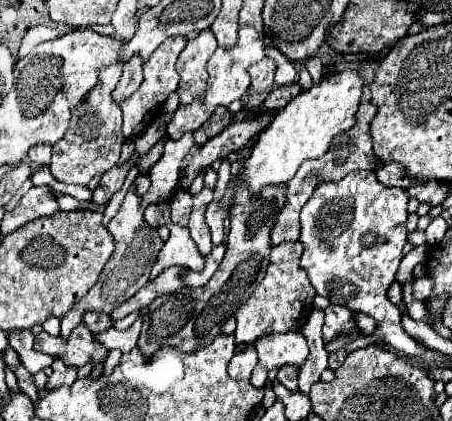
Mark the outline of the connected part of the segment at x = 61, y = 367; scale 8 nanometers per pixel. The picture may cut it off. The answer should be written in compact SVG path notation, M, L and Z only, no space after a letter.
M54 356L54 364L52 364L52 376L48 378L46 390L54 390L58 386L72 386L76 380L76 368L66 366L58 356Z

